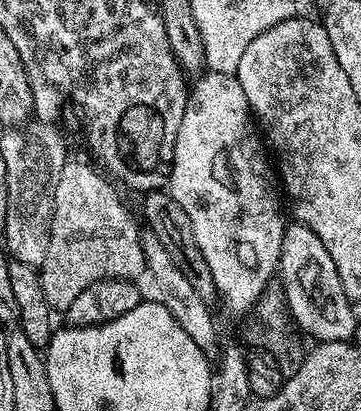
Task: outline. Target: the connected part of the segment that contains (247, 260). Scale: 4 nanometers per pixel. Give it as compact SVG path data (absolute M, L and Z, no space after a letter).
M211 72L201 73L196 81L196 87L191 87L188 96L186 112L182 112L182 125L178 128L178 140L174 144L172 174L168 177L167 189L182 212L190 216L194 240L206 264L210 264L219 301L224 301L230 313L244 316L252 309L262 291L269 289L271 282L268 281L271 278L273 281L278 274L286 225L284 214L280 211L282 186L248 106L246 92L242 92L242 84L238 84L231 74Z

